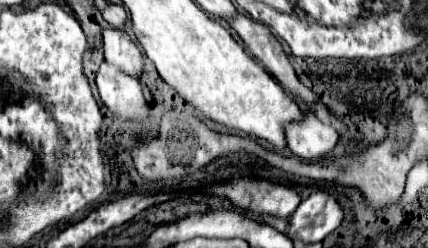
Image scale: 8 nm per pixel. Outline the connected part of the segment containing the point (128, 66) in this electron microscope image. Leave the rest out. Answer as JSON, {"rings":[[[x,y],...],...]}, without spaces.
{"rings":[[[107,25],[103,29],[103,43],[105,43],[105,59],[109,63],[123,67],[123,71],[127,71],[133,77],[141,75],[143,55],[125,29],[115,29]]]}

